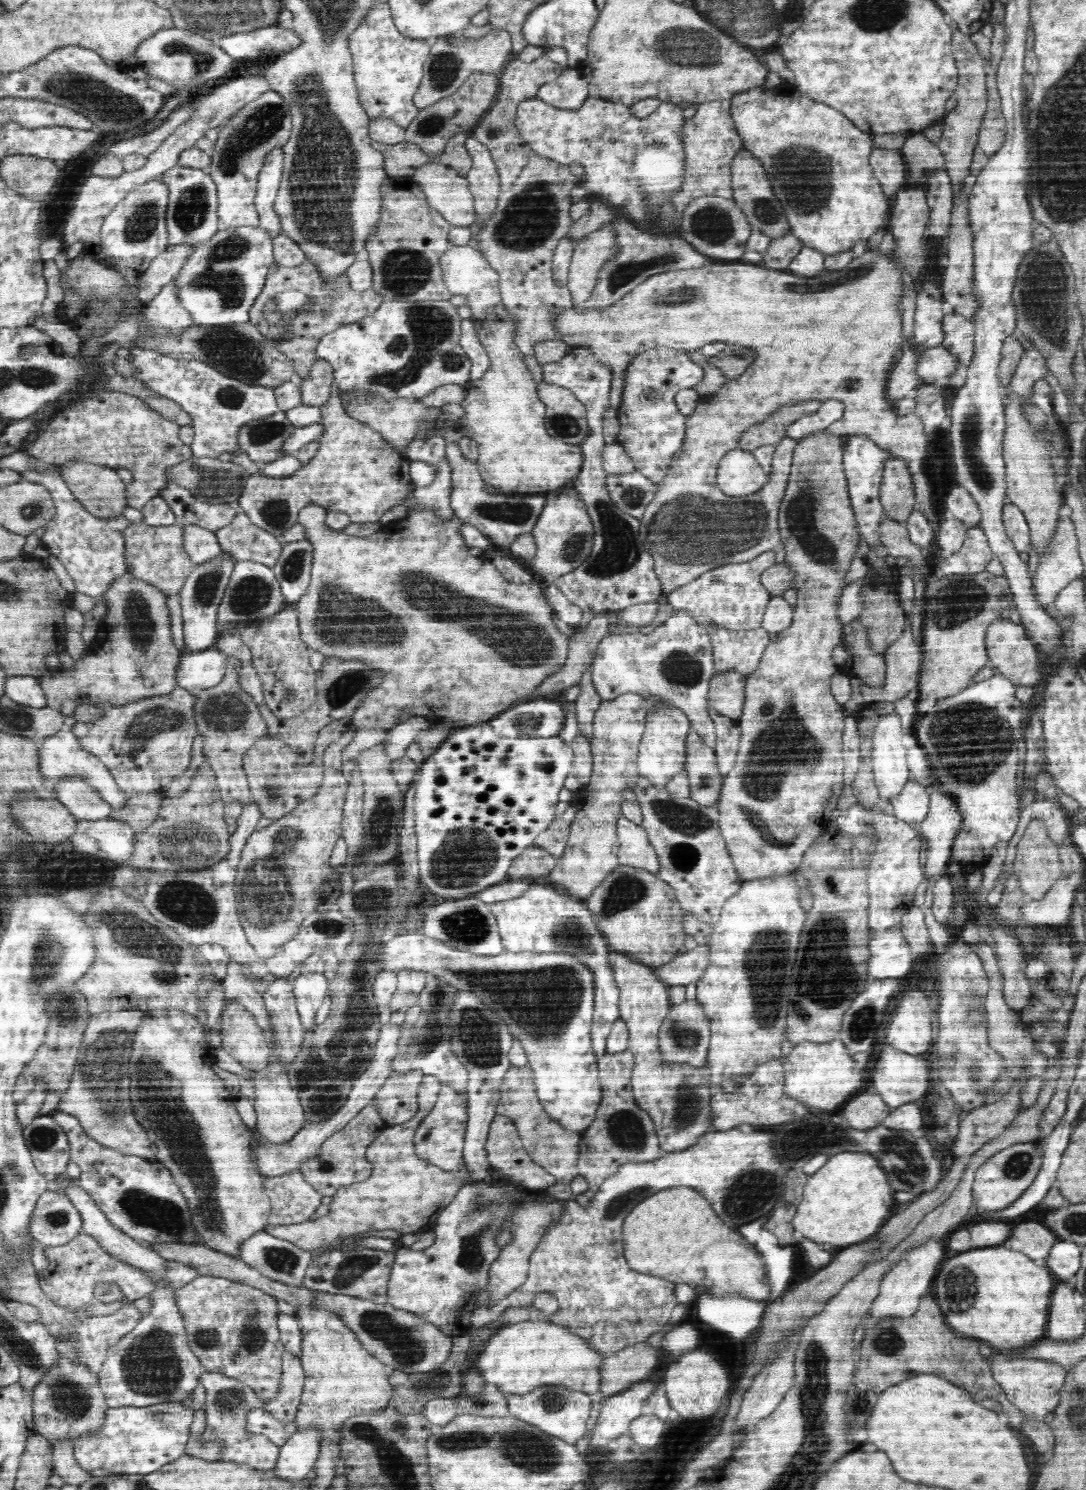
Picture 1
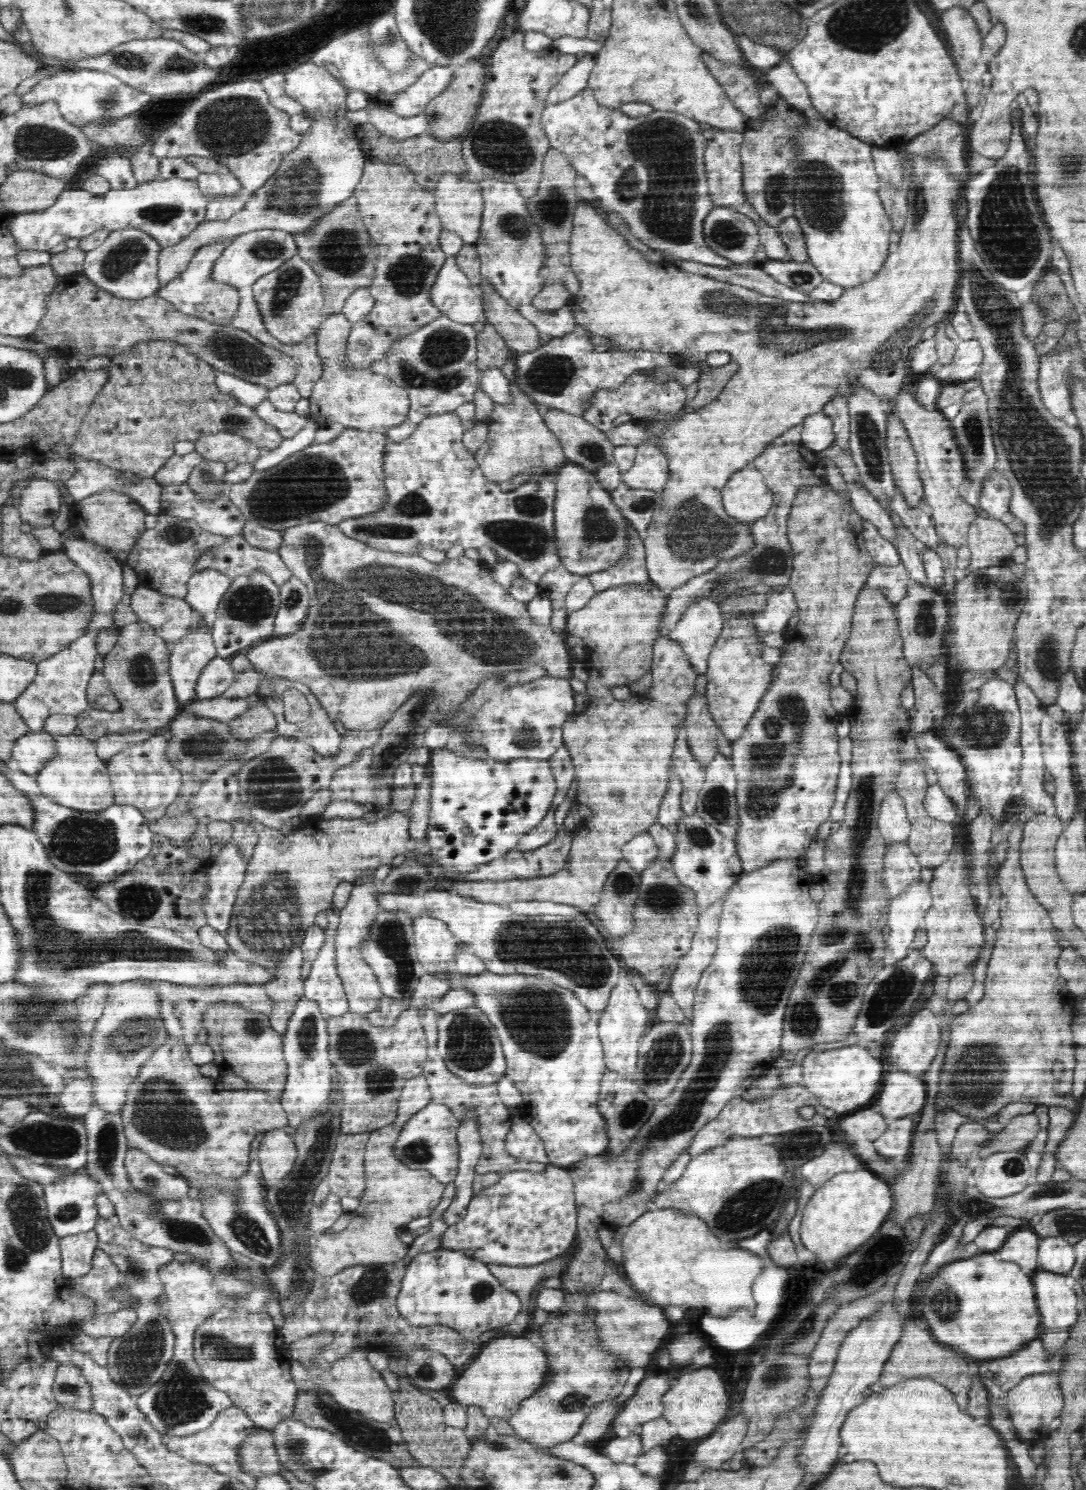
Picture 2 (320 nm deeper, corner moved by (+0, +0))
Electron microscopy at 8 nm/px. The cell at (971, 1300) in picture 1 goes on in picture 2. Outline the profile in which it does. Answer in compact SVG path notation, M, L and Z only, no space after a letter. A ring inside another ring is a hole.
M1032 1230L1012 1234L1006 1244L990 1254L980 1254L968 1260L956 1260L926 1281L918 1298L918 1316L928 1320L938 1342L954 1344L964 1354L984 1360L1000 1358L1020 1350L1028 1340L1038 1336L1040 1314L1036 1306L1034 1286L1028 1274L1039 1266L1036 1258L1041 1237Z

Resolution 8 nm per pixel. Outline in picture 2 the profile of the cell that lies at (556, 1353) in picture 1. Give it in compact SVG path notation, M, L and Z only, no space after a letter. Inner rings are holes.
M522 1334L520 1338L516 1336L504 1336L504 1338L492 1339L492 1342L487 1342L482 1348L480 1354L476 1354L476 1358L469 1362L470 1366L466 1367L464 1374L458 1379L453 1380L454 1383L450 1386L452 1388L453 1401L464 1404L467 1407L479 1406L482 1409L482 1414L488 1419L492 1417L499 1417L508 1420L515 1414L519 1408L520 1403L540 1388L544 1379L548 1374L548 1365L546 1354L542 1350L538 1350L526 1336L530 1334Z

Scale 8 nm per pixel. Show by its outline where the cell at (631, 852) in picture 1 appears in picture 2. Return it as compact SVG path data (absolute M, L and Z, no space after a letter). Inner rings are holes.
M649 832L636 834L622 849L622 858L638 872L646 870L660 856L660 850Z

